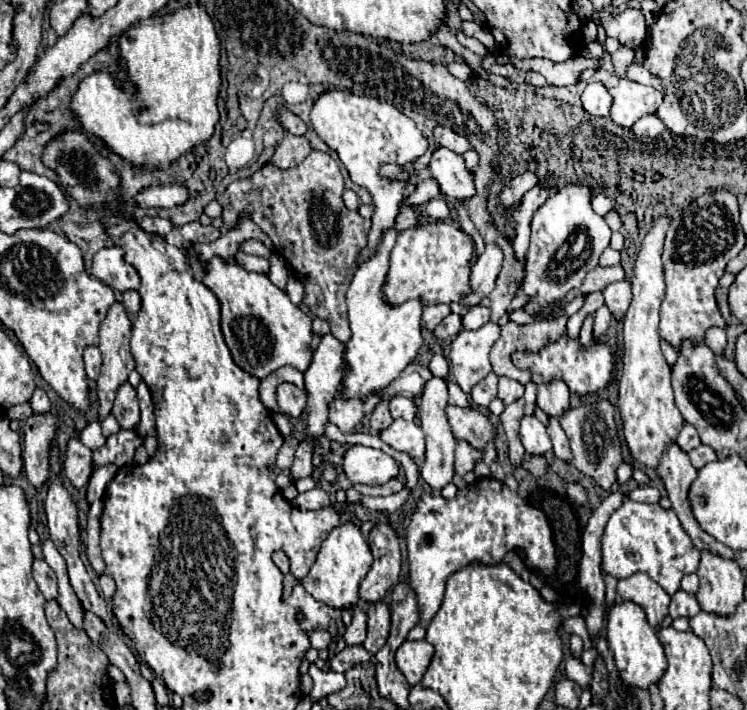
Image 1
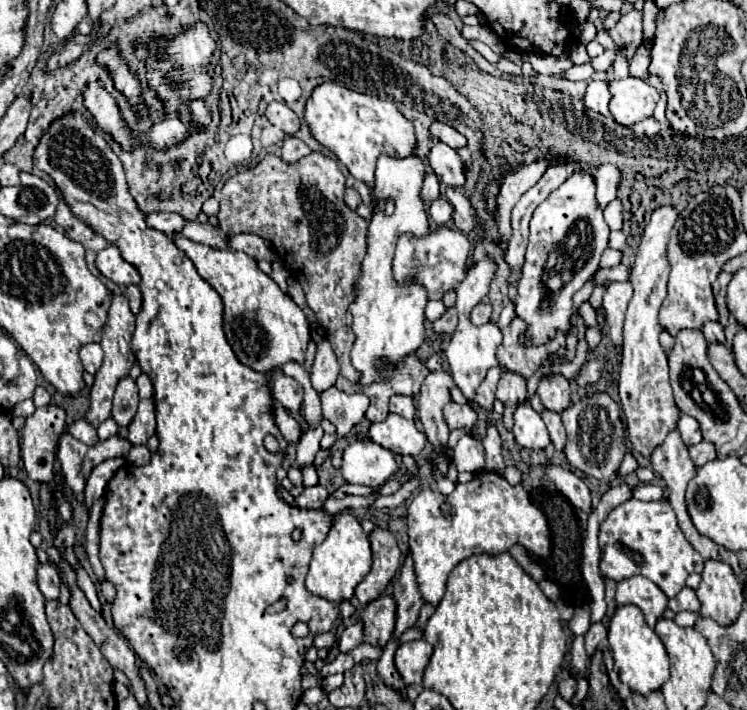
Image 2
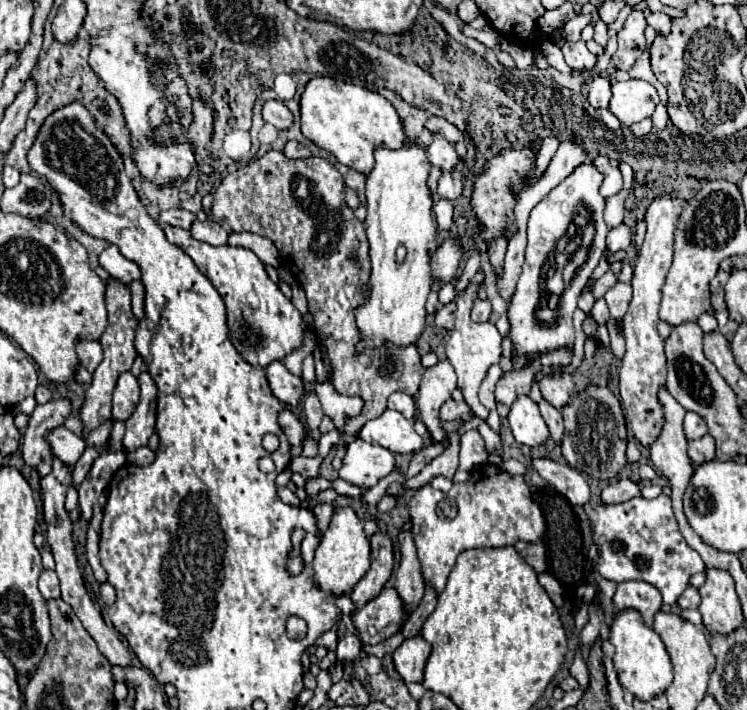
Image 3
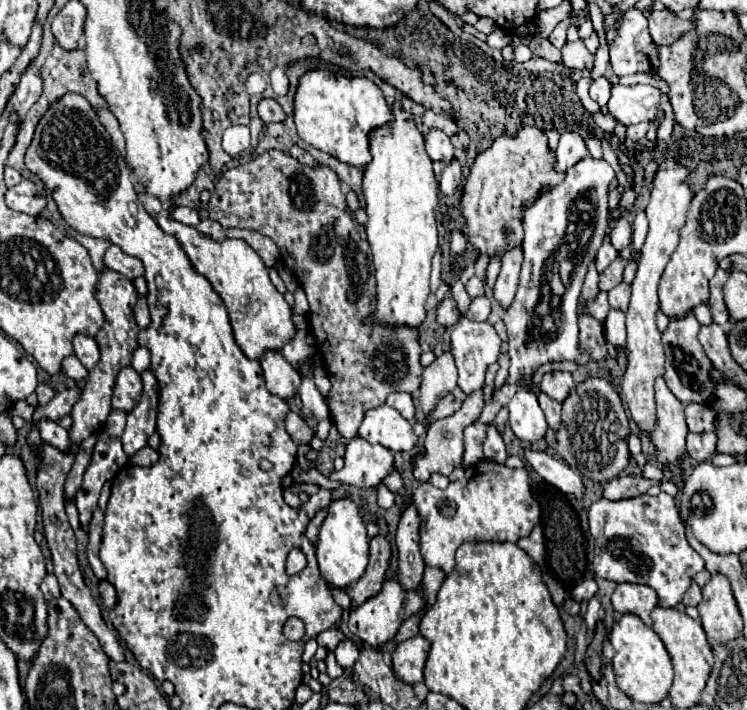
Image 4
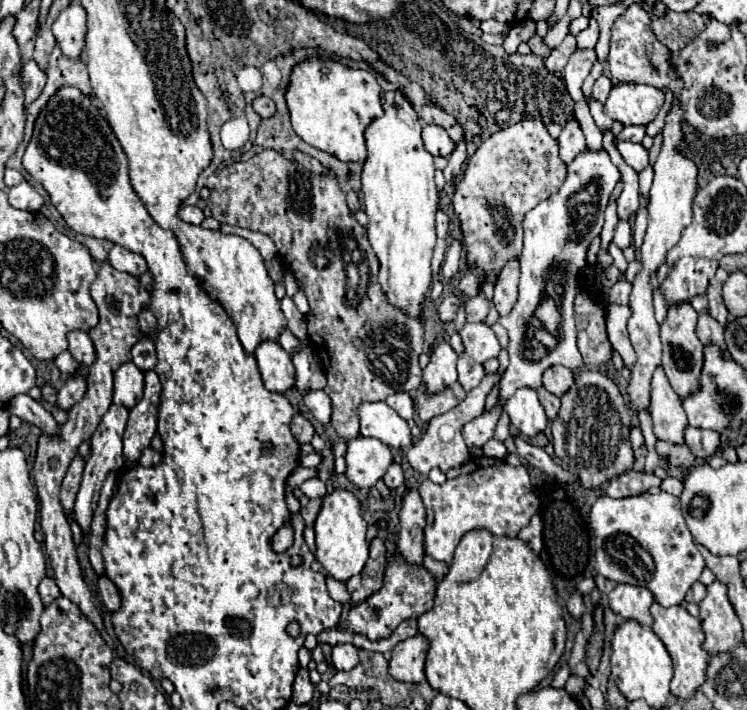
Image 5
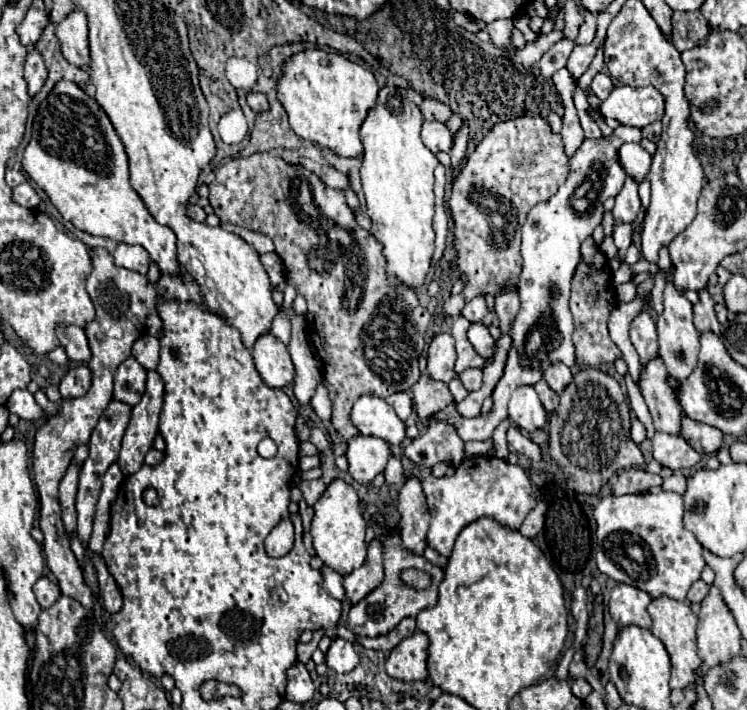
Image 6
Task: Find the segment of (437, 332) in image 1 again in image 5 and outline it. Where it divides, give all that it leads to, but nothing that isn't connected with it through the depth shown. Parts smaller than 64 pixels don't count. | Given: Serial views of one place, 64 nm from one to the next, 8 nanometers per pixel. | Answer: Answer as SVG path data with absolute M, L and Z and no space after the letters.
M456 296L444 298L444 300L440 302L440 306L438 306L440 320L442 320L442 322L452 322L452 320L456 318L456 312L458 312L458 306L460 306L460 304L462 304L462 302L460 302L460 298L456 298Z

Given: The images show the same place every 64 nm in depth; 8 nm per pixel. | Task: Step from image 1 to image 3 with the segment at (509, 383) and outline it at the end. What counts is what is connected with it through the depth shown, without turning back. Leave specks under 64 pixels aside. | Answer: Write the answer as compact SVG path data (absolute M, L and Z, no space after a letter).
M534 360L524 370L508 372L498 384L496 384L496 400L510 406L518 394L530 394L530 384L534 380L534 374L540 368L540 360Z

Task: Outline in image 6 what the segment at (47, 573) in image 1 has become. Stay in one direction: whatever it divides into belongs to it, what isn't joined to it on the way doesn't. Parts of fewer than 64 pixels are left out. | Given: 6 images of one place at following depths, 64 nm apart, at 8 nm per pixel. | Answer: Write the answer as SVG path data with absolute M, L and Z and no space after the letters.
M46 576L38 578L32 590L36 594L36 600L40 602L40 608L50 608L60 598L60 594L62 594L60 588L56 584L52 584Z

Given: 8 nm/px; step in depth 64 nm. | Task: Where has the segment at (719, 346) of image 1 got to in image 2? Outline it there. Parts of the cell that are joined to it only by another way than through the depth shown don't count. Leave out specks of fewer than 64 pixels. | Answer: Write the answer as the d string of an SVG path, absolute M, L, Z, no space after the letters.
M718 322L702 324L702 332L704 332L708 342L722 342L724 340L724 328Z

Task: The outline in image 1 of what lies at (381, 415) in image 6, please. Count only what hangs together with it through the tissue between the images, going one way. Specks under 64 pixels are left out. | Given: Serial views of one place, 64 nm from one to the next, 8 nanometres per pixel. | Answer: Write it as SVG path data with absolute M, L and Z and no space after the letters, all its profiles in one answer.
M394 420L380 434L380 440L398 452L406 452L412 458L424 456L424 432L414 422Z

